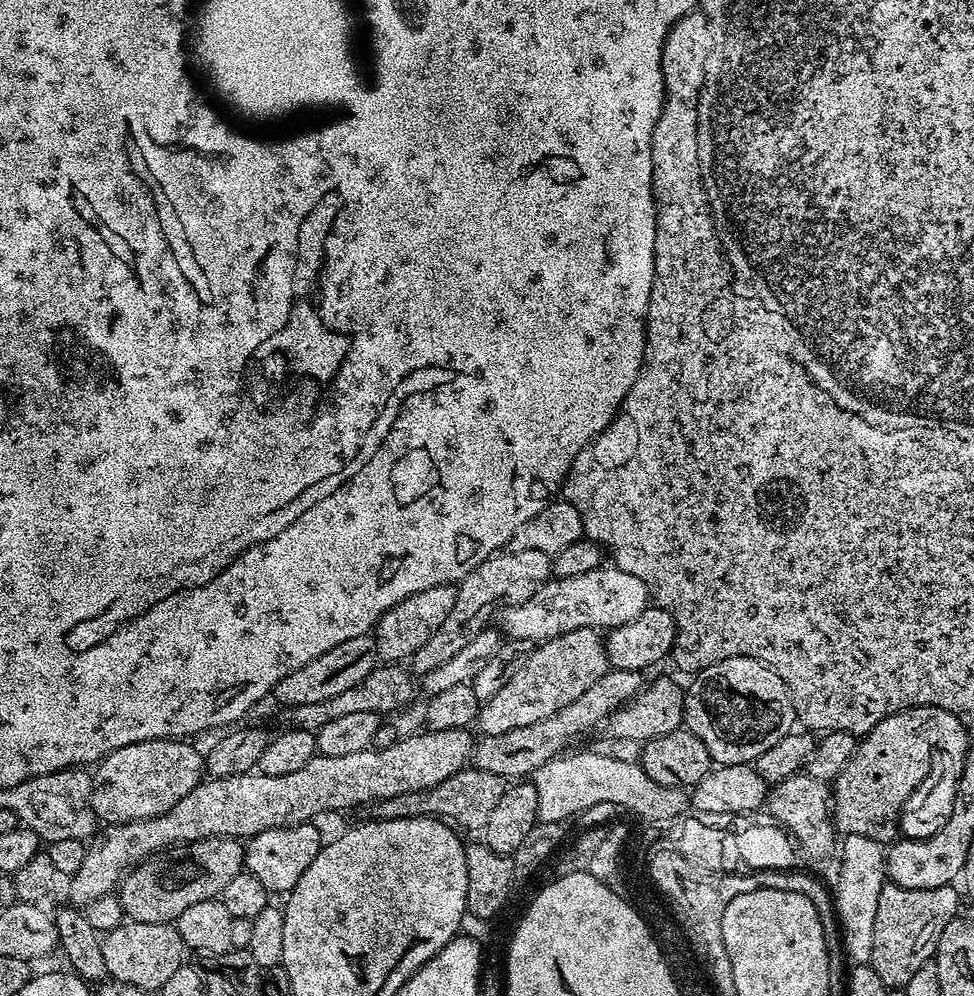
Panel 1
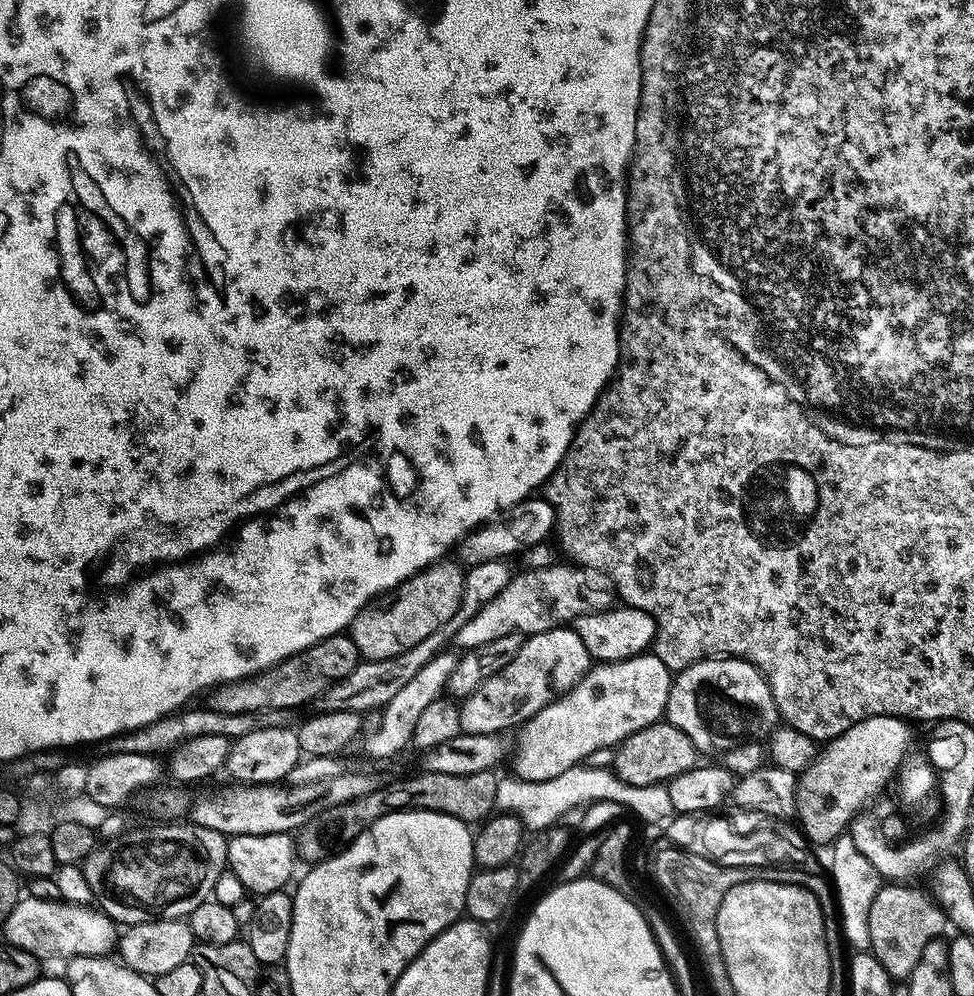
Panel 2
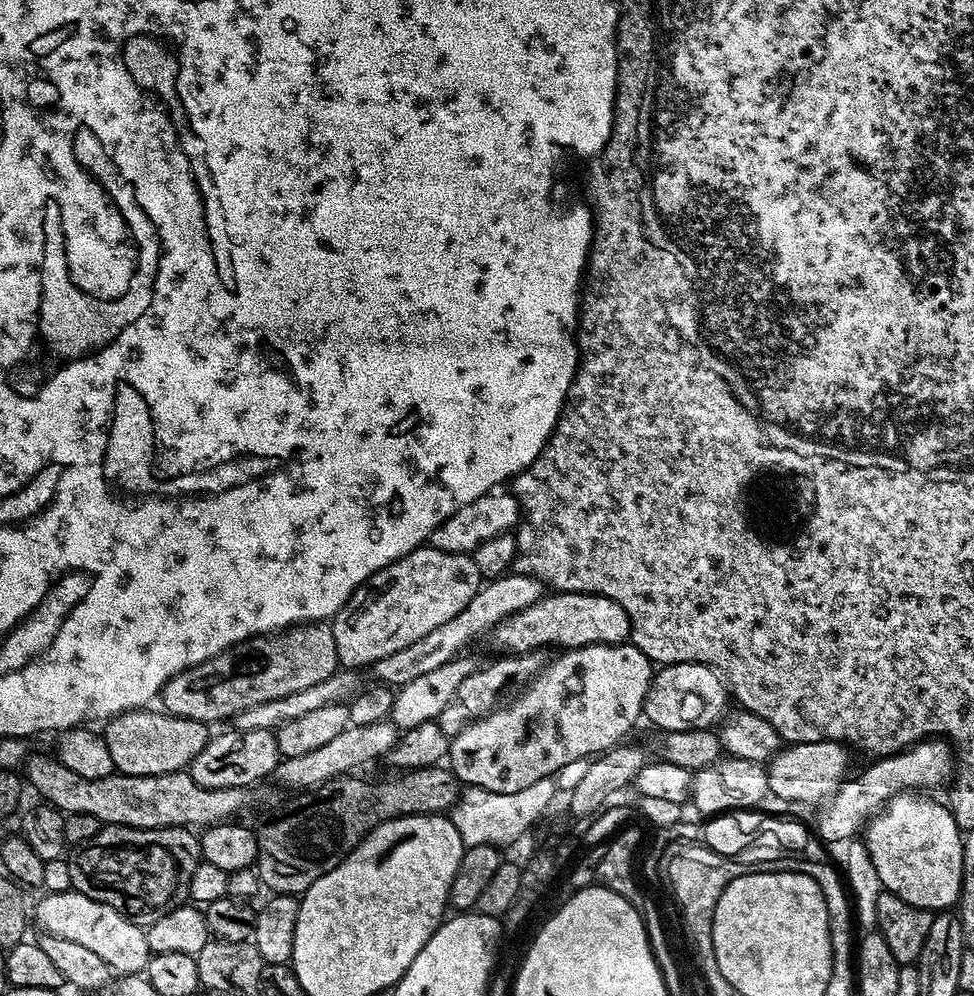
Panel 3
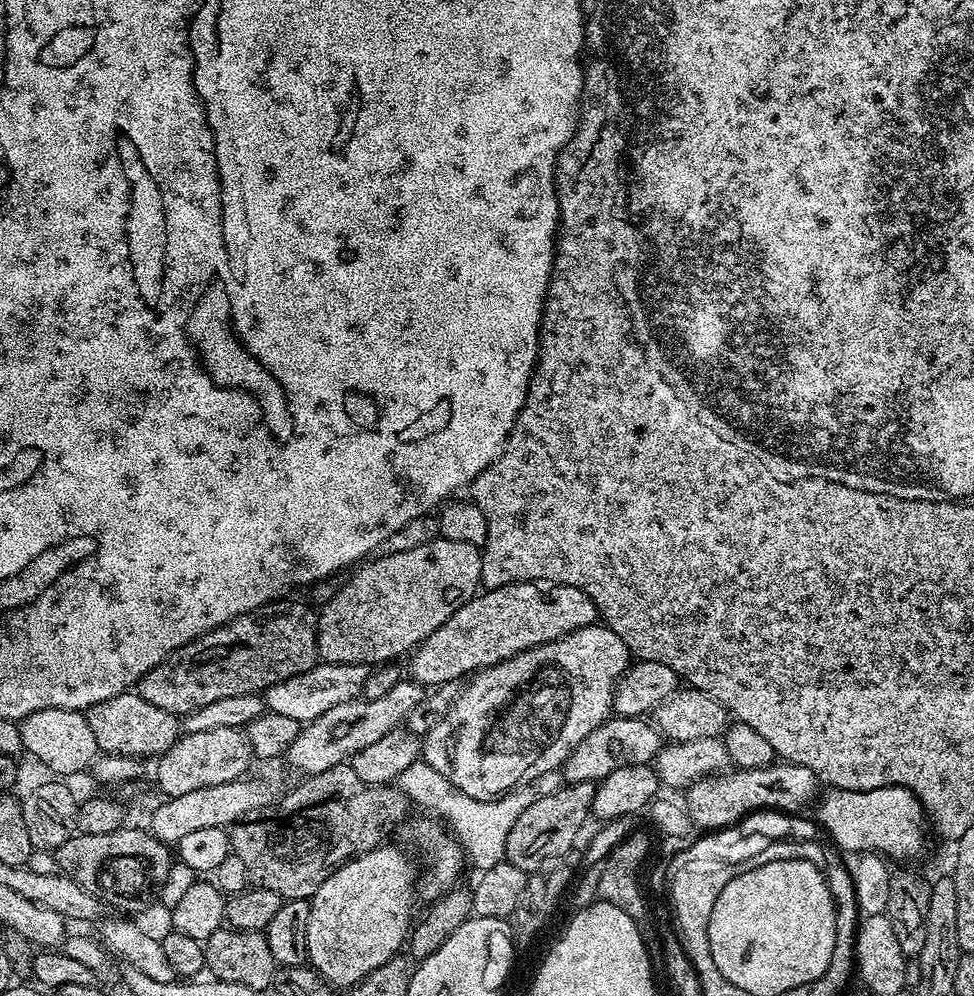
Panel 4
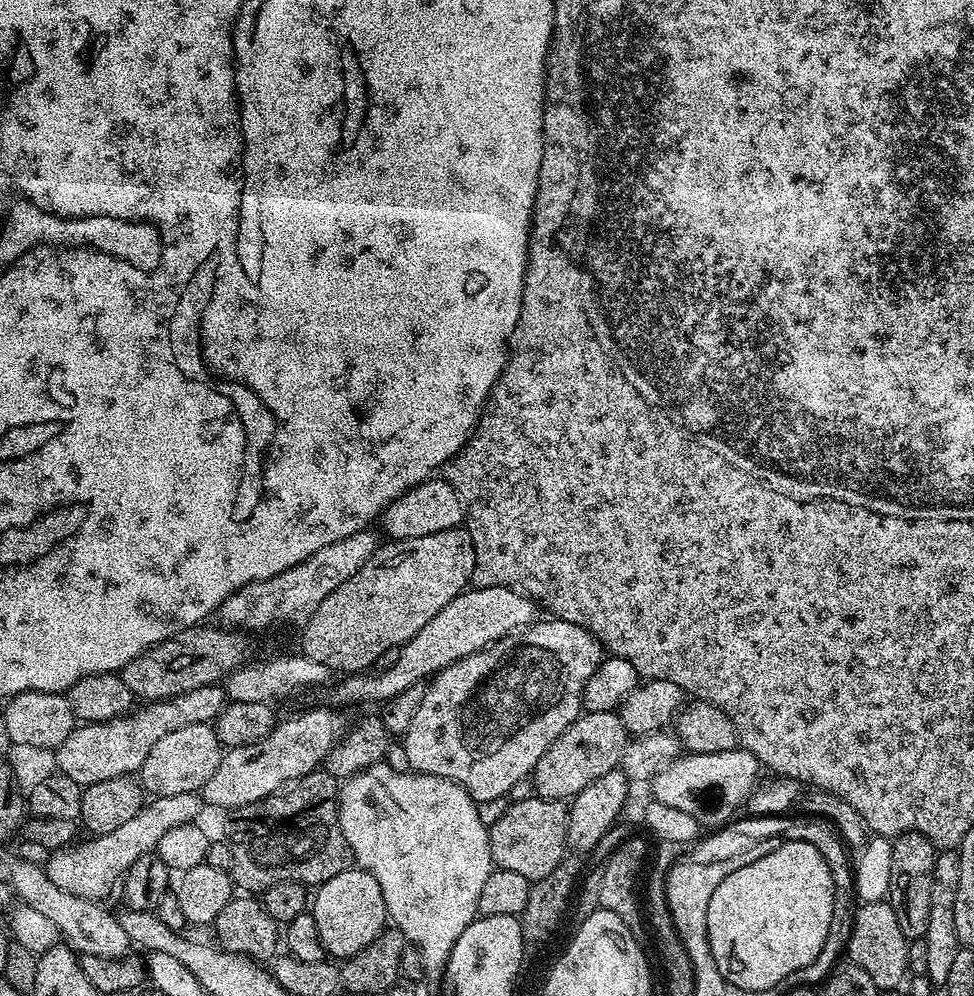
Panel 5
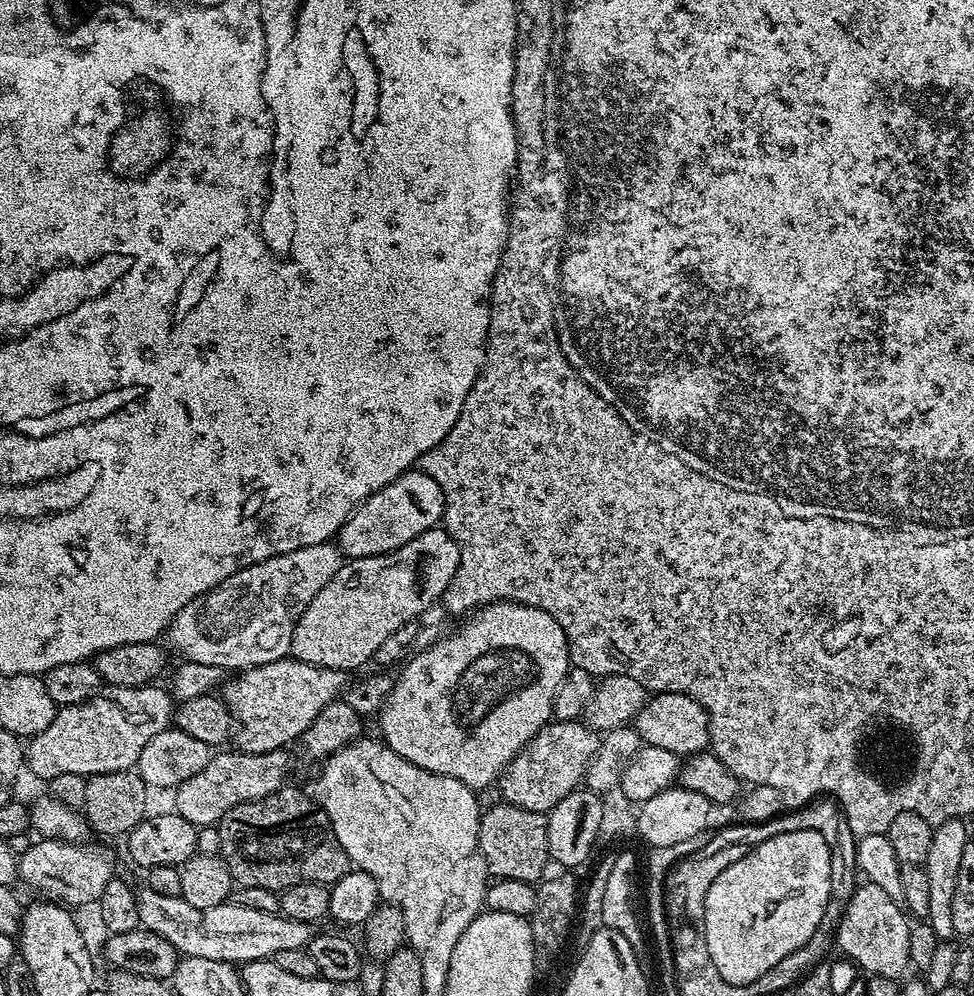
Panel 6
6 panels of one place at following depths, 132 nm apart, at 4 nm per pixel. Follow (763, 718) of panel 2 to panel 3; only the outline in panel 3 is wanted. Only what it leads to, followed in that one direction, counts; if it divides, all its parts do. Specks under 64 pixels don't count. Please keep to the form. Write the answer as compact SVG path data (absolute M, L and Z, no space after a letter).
M665 664L655 669L646 690L642 716L660 732L712 728L725 715L727 704L730 693L715 668L706 664Z

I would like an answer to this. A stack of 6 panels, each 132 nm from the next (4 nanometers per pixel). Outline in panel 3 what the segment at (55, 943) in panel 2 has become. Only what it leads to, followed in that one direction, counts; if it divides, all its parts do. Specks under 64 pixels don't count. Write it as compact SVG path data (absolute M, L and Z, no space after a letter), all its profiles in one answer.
M75 890L53 892L44 898L37 908L35 905L34 920L44 927L47 935L86 946L86 950L98 954L98 958L102 958L102 962L106 962L113 973L140 974L147 969L150 955L148 933L136 925L139 923L135 919L124 916L102 902L94 902L94 898L86 898L86 894Z

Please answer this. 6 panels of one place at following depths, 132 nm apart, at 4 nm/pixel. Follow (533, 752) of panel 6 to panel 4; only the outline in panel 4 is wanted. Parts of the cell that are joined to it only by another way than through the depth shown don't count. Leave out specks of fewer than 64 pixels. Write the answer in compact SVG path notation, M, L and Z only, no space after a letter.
M612 716L597 726L579 743L562 765L567 783L599 782L618 768L630 765L651 765L662 747L662 737L655 723L639 717Z

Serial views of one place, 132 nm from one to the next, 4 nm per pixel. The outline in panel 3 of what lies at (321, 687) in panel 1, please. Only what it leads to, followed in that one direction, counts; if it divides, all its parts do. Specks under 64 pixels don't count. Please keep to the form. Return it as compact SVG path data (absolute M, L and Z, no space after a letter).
M313 622L310 624L293 624L292 627L271 634L254 636L220 652L214 658L202 662L185 672L178 673L165 682L158 697L163 711L172 716L181 716L191 720L200 720L209 726L215 725L215 720L231 721L232 717L242 714L242 710L250 710L250 706L258 706L261 702L271 702L273 698L282 698L286 694L294 694L298 690L307 690L330 678L341 667L338 658L338 646L334 646L332 625L328 622Z

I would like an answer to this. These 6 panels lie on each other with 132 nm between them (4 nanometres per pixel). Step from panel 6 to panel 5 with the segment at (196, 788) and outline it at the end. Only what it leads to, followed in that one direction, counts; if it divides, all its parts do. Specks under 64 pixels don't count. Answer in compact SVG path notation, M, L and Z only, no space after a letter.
M323 707L302 712L289 720L281 719L270 734L258 742L227 749L221 755L218 770L214 770L214 774L210 774L210 782L204 784L203 803L229 810L246 808L262 798L273 796L292 781L317 771L328 751L339 742L350 724L350 720L340 713L343 711Z

